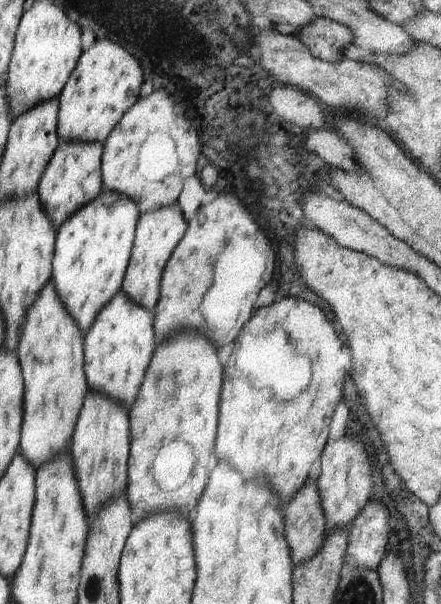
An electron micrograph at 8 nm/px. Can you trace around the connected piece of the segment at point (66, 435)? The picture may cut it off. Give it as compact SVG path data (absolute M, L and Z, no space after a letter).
M51 281L28 311L16 355L24 375L24 426L20 451L38 471L47 462L71 451L81 410L90 390L85 367L85 335L64 306Z

